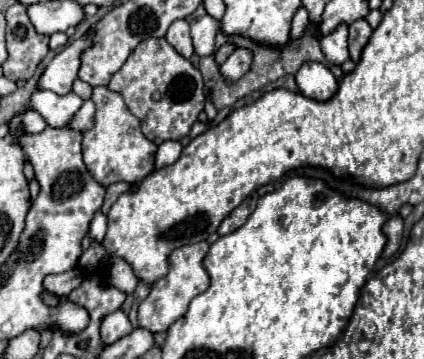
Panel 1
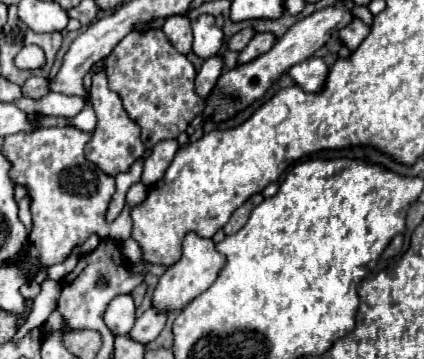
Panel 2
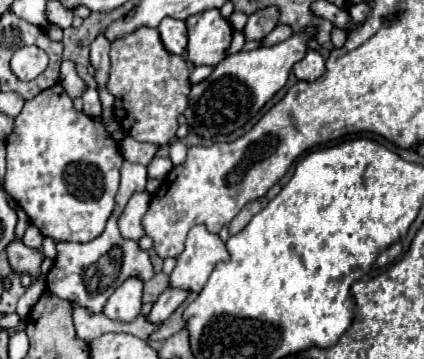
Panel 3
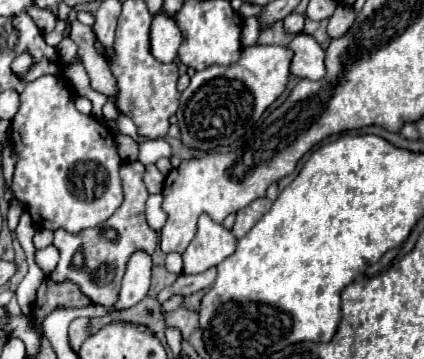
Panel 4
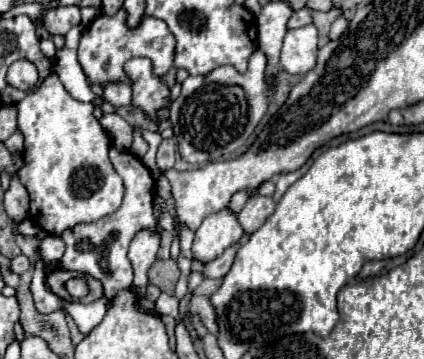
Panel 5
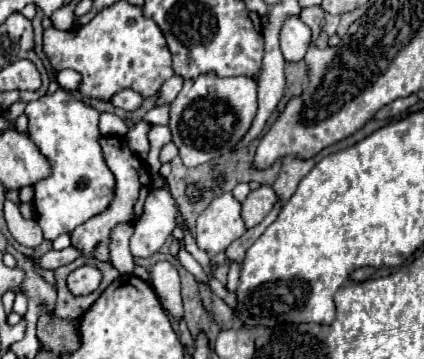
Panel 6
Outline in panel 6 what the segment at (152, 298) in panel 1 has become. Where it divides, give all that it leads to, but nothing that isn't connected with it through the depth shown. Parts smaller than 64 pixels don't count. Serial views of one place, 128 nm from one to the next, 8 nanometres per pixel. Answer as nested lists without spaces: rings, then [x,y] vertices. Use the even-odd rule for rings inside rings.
[[[224,192],[216,196],[198,216],[196,242],[200,250],[218,254],[224,252],[244,232],[246,226],[240,218],[240,202],[230,192]]]

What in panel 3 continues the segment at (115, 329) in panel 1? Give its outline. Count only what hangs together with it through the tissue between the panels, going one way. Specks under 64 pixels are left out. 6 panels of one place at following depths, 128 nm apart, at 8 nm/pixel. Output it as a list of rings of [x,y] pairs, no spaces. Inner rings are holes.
[[[128,278],[116,292],[108,298],[104,314],[118,322],[134,322],[142,308],[142,282]]]

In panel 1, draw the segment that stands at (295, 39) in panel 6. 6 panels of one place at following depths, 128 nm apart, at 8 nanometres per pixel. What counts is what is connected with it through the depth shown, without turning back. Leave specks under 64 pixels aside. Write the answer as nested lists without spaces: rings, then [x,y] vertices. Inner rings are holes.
[[[306,62],[296,74],[296,82],[300,92],[316,102],[330,100],[338,90],[338,80],[334,74],[318,62]]]

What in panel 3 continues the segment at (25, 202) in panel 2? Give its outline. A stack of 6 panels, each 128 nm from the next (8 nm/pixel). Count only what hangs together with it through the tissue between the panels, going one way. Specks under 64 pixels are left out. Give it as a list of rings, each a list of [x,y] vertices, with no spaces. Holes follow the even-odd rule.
[[[28,224],[22,242],[24,242],[26,246],[30,246],[30,248],[42,248],[42,236],[40,236],[40,230],[38,230],[36,226]]]

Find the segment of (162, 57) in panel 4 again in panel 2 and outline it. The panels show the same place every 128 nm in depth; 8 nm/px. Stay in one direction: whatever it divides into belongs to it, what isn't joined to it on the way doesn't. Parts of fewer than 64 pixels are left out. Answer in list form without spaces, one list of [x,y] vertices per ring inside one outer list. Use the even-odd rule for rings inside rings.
[[[170,16],[164,24],[164,34],[168,36],[170,44],[180,52],[188,54],[192,50],[192,28],[188,16]]]

